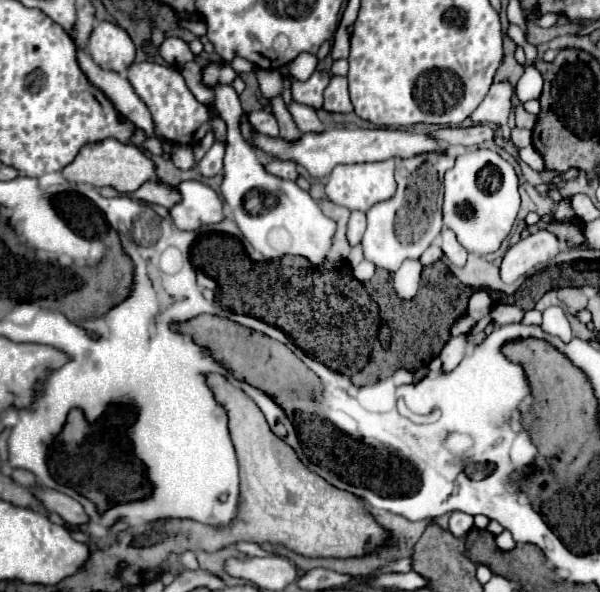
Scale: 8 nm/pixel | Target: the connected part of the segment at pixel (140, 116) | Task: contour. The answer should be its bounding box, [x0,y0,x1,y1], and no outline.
[77,50,155,136]

